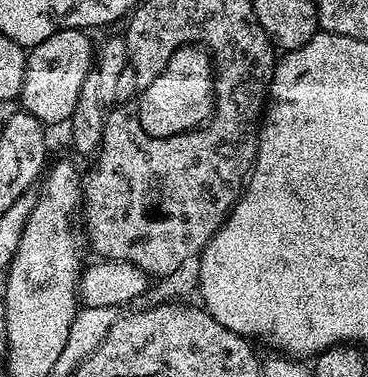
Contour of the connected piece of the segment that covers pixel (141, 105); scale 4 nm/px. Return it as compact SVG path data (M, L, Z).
M201 46L176 49L166 67L139 92L134 112L139 126L151 138L168 138L199 128L215 108L215 78L211 54Z

